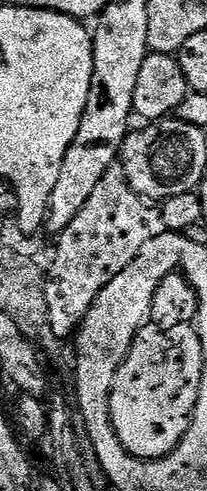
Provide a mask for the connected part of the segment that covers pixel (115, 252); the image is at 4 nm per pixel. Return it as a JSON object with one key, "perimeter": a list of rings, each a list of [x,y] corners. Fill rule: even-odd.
{"perimeter":[[[114,165],[107,173],[103,173],[103,181],[95,185],[95,193],[87,197],[87,203],[83,205],[75,220],[57,237],[55,255],[46,272],[45,300],[49,328],[54,338],[59,341],[67,336],[70,338],[99,292],[131,263],[151,237],[164,234],[164,231],[160,210],[133,192],[120,166]]]}

